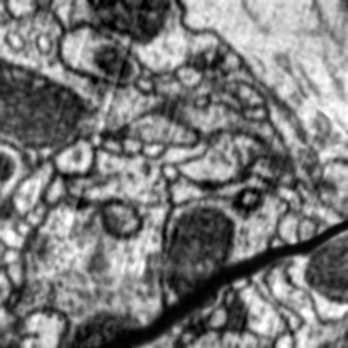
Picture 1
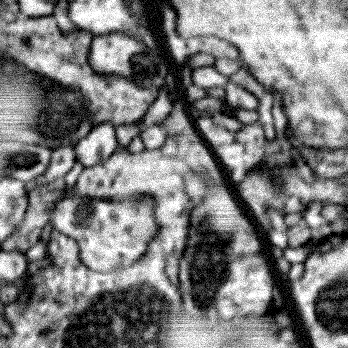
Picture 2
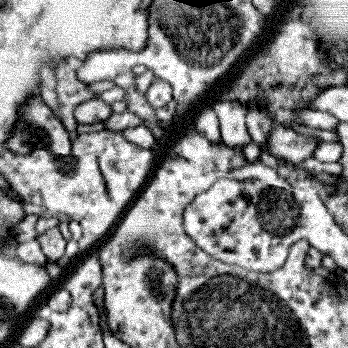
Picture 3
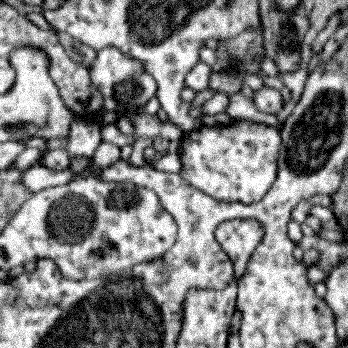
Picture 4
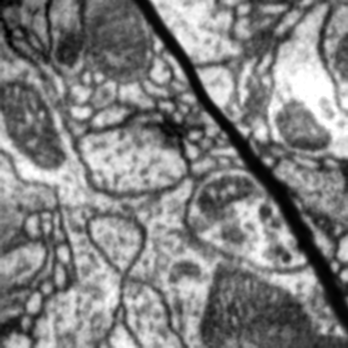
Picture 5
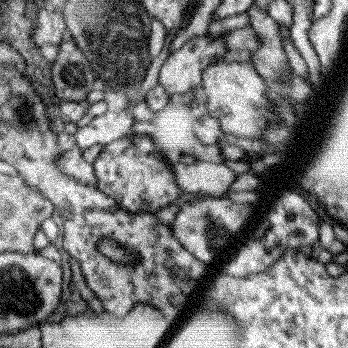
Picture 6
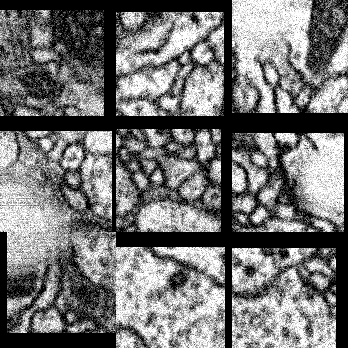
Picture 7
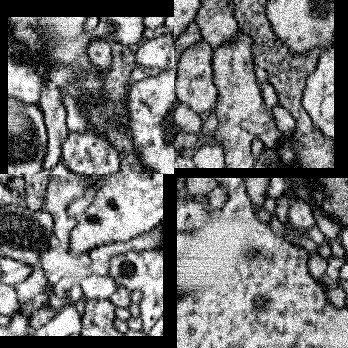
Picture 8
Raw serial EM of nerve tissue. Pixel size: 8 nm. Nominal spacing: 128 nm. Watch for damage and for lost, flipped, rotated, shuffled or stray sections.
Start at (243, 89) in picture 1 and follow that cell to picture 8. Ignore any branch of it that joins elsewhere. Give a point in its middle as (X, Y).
(12, 272)

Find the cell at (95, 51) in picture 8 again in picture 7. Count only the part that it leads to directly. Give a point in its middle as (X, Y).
(75, 198)

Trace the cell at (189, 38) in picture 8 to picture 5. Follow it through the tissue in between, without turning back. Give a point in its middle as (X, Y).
(245, 29)

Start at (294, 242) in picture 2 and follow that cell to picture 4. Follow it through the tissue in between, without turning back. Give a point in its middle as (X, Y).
(330, 232)

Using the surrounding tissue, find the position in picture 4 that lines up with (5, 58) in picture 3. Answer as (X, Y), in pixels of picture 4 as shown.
(340, 50)

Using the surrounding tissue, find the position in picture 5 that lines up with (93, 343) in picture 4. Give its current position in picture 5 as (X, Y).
(268, 332)

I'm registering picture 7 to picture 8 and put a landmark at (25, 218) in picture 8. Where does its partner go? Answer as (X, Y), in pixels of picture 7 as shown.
(23, 67)

